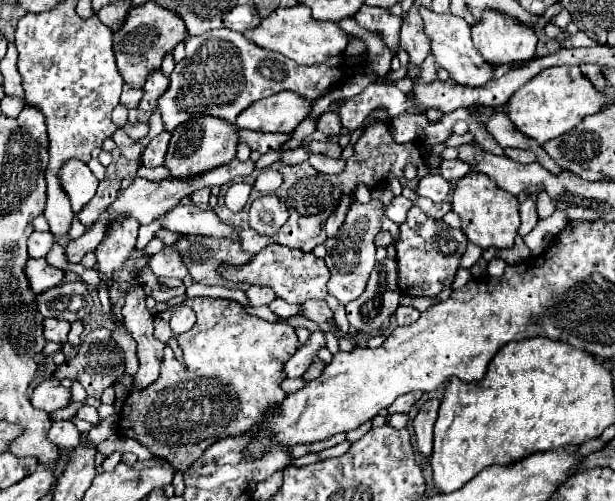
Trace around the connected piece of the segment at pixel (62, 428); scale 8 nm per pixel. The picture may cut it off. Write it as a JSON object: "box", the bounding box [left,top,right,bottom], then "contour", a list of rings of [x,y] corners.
{"box":[47,421,81,449],"contour":[[[53,421],[47,439],[51,443],[55,443],[59,449],[75,449],[81,443],[81,433],[79,429],[73,425],[73,421]]]}

